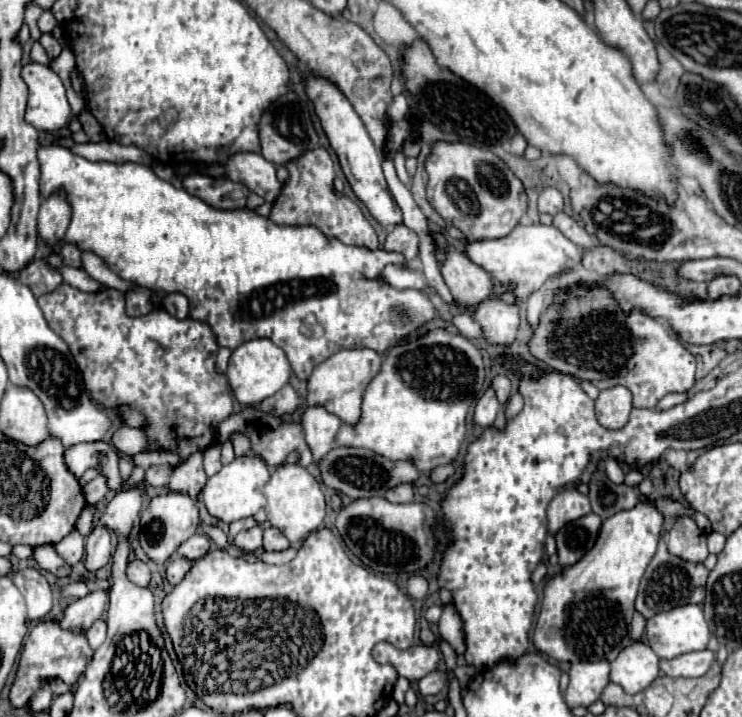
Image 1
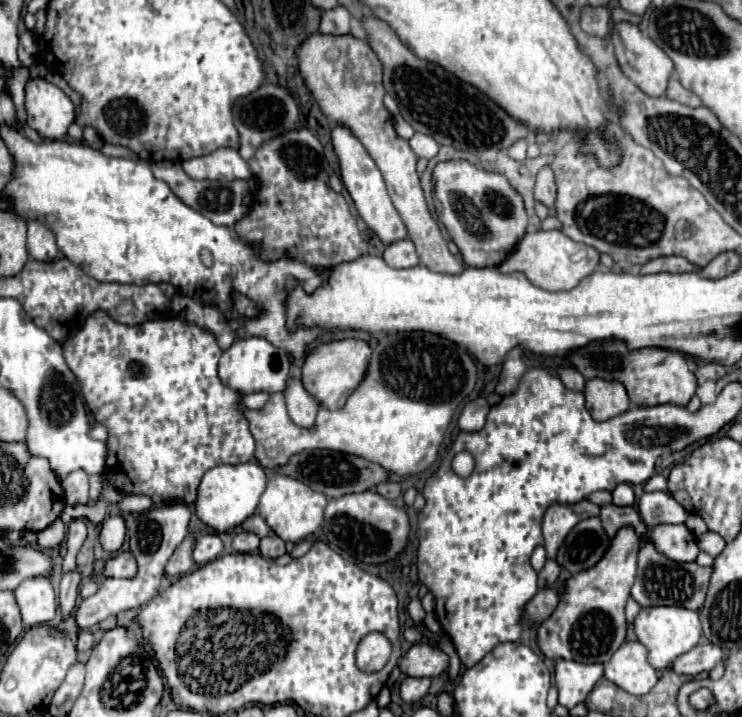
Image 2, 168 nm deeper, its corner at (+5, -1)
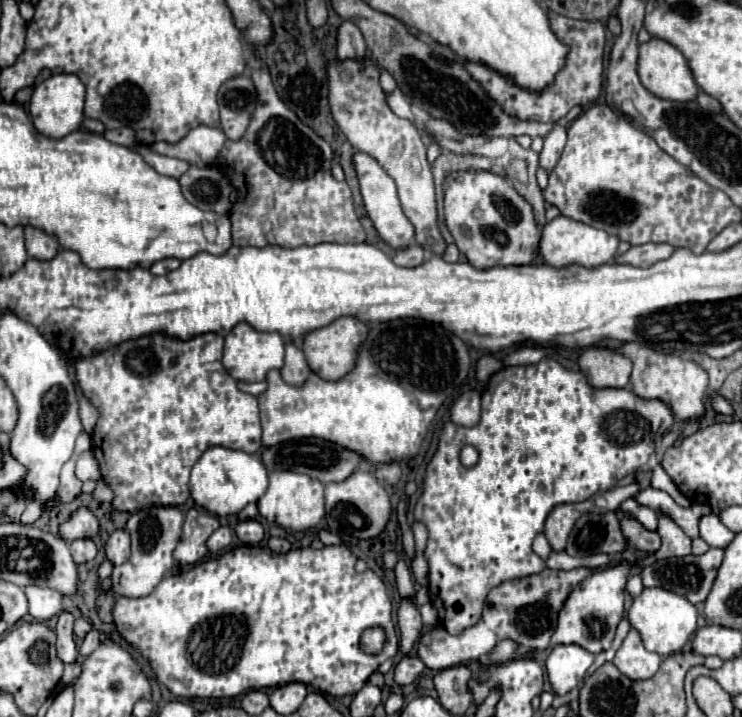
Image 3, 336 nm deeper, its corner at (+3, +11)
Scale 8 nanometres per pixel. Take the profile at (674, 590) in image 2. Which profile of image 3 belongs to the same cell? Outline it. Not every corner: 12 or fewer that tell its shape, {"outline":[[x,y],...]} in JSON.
{"outline":[[724,558],[654,562],[642,570],[644,588],[666,588],[692,604],[704,602]]}

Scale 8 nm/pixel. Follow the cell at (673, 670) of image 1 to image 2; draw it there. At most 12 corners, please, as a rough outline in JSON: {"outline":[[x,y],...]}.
{"outline":[[698,644],[678,656],[670,668],[676,674],[696,676],[712,670],[722,648]]}

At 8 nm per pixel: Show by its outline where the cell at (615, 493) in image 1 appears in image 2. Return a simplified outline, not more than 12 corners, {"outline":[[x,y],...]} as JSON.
{"outline":[[600,506],[600,520],[610,538],[626,524],[646,536],[634,506]]}

